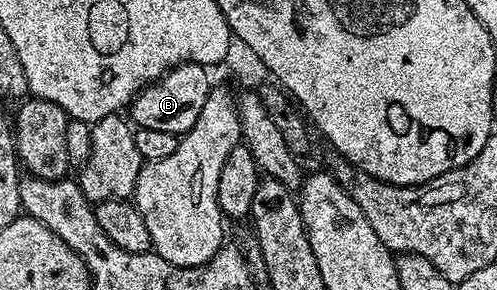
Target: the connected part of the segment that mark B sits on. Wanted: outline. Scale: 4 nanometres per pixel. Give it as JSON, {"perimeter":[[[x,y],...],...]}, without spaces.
{"perimeter":[[[179,65],[164,77],[145,86],[129,106],[130,120],[140,129],[169,131],[180,135],[188,133],[197,123],[205,107],[205,99],[211,93],[213,82],[207,78],[208,70],[202,65]]]}

